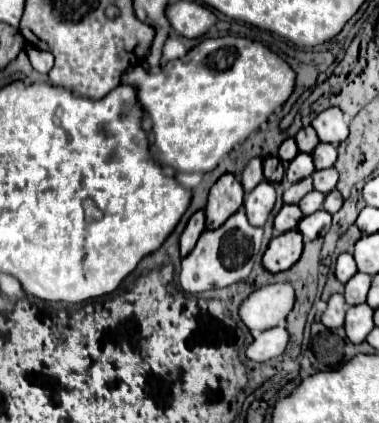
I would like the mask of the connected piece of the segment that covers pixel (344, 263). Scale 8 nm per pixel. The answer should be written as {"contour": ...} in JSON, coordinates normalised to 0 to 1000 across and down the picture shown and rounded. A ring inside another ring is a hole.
{"contour":[[[905,596],[894,600],[894,610],[884,615],[884,634],[879,634],[879,648],[894,667],[916,667],[931,648],[942,643],[942,634],[931,629],[931,605],[921,596]]]}

